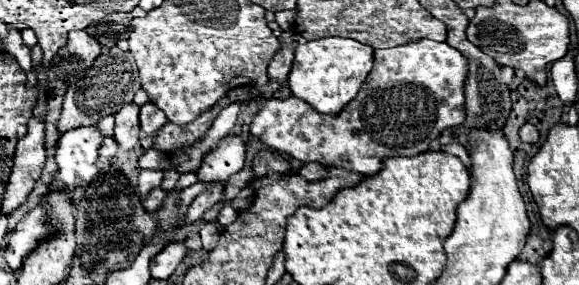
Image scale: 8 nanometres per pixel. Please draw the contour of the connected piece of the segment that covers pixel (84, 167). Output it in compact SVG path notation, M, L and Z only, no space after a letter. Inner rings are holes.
M95 125L77 127L69 133L63 133L55 151L59 171L55 173L57 181L53 181L53 185L71 191L77 185L79 177L81 185L87 187L93 181L93 177L99 173L97 149L101 141L103 135Z

